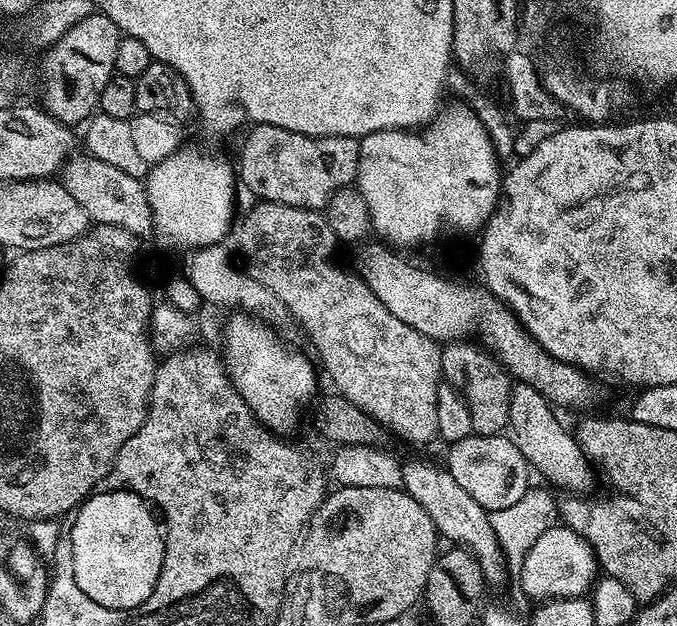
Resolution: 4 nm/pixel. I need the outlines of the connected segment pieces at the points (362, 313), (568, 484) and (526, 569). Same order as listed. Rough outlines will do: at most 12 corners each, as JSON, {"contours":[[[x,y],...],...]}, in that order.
{"contours":[[[269,200],[234,232],[333,389],[435,441],[441,345],[343,272],[323,211]],[[528,383],[512,385],[509,429],[551,487],[584,494],[594,468]],[[563,524],[518,573],[534,602],[581,599],[598,576],[592,547]]]}

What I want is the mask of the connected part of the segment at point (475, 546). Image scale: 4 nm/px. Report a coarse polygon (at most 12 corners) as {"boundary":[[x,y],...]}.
{"boundary":[[405,459],[404,491],[437,533],[474,554],[489,585],[505,554],[489,512],[448,469]]}

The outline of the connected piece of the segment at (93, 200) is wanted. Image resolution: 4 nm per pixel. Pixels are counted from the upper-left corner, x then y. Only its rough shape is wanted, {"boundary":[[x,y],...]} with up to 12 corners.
{"boundary":[[87,154],[62,183],[93,225],[154,225],[145,181]]}

